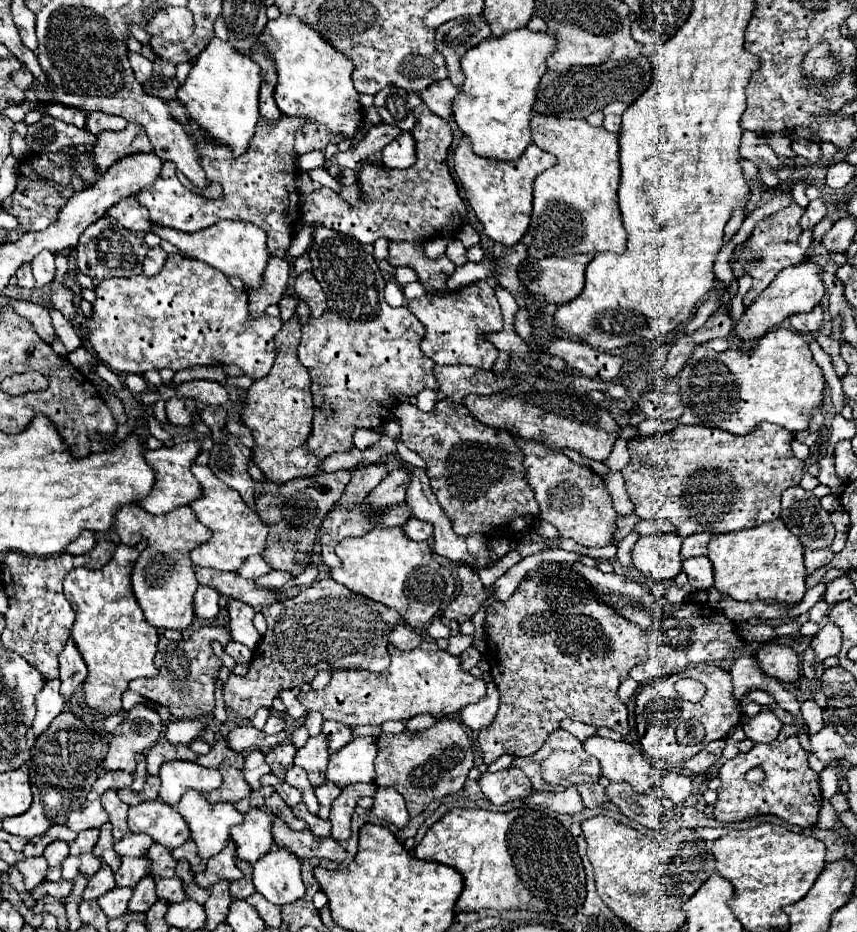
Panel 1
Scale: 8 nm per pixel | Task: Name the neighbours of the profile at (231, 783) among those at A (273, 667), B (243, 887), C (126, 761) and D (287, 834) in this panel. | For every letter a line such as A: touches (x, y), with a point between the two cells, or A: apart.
A: apart
B: apart
C: apart
D: apart

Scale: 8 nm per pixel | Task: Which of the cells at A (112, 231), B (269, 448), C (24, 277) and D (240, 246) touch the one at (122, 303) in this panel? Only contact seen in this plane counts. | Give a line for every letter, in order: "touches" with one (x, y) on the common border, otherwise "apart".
A: touches (121, 276)
B: touches (275, 353)
C: apart
D: touches (206, 263)

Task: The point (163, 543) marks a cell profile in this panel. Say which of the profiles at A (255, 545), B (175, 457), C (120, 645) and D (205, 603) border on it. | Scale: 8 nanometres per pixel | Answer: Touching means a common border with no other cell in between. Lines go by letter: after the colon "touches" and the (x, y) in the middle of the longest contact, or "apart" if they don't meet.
A: touches (205, 528)
B: touches (159, 514)
C: touches (136, 598)
D: touches (192, 601)

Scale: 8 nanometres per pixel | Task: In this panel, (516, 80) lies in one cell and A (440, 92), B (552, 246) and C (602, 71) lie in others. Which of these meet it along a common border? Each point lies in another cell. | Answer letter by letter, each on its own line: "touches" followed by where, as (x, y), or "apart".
A: touches (453, 99)
B: touches (530, 128)
C: touches (537, 89)

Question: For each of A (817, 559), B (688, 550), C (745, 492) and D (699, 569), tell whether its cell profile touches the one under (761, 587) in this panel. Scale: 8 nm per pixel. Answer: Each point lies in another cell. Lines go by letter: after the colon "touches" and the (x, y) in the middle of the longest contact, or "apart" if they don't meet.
A: touches (804, 564)
B: touches (708, 544)
C: touches (745, 528)
D: touches (711, 568)

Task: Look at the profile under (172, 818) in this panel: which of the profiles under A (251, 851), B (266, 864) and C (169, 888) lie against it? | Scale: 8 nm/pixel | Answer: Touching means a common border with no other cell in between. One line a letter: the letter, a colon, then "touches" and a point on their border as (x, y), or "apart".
A: apart
B: apart
C: apart

